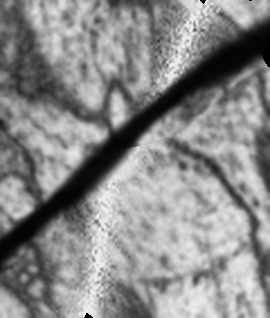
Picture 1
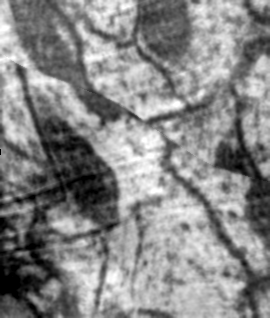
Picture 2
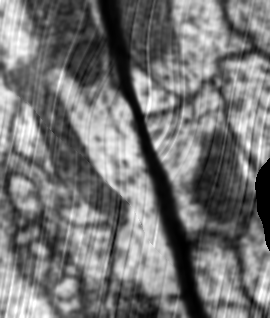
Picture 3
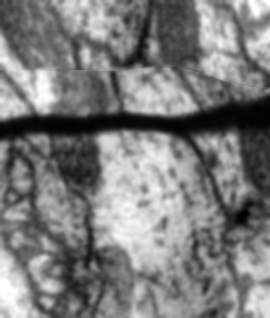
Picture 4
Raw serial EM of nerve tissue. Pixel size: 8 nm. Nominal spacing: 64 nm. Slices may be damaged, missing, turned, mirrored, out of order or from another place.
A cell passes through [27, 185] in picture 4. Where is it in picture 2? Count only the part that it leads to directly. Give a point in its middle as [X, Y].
[15, 208]

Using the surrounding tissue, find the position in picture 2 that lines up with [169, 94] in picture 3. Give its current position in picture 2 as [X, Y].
[174, 92]

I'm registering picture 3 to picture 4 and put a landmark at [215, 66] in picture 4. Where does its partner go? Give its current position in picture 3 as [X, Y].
[190, 37]

